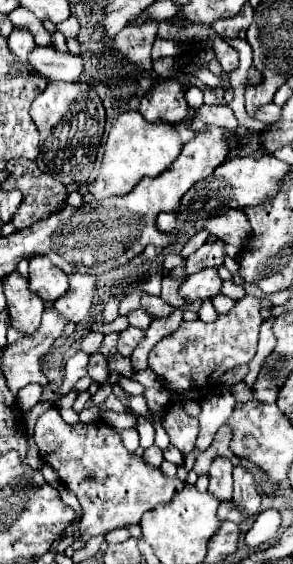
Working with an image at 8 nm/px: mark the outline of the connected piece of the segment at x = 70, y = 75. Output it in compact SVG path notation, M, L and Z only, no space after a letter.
M34 47L30 63L40 75L54 81L78 81L84 71L84 63L78 55L64 55L48 47Z

